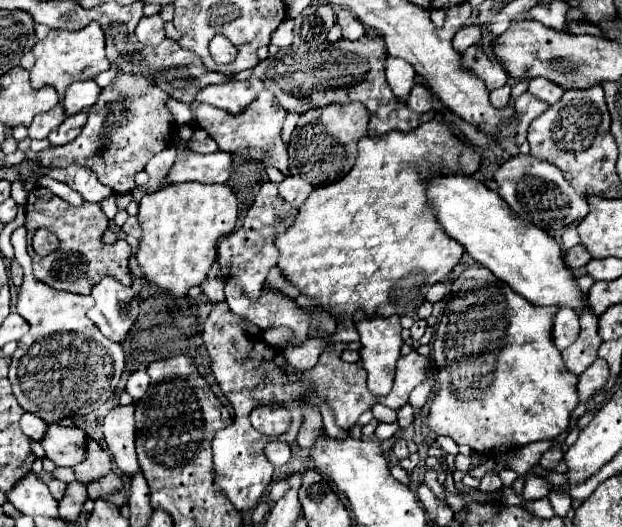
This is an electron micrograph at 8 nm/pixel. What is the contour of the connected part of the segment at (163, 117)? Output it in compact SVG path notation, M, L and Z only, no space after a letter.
M118 71L114 83L102 89L98 103L90 107L88 121L82 133L70 143L60 147L48 147L40 153L28 151L26 159L32 159L48 169L68 167L72 163L90 167L98 181L110 187L116 195L130 193L136 187L134 175L146 167L146 163L172 143L174 119L164 107L168 95L158 89L148 77L126 75Z

